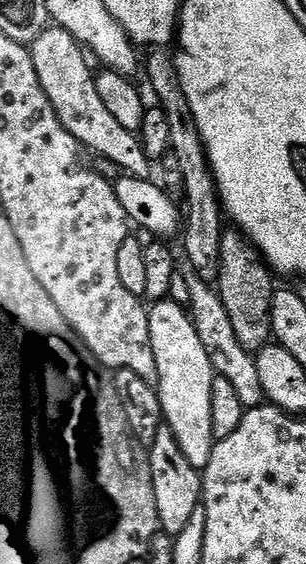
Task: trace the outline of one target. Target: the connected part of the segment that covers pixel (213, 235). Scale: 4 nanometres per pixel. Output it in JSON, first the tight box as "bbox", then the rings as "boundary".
{"bbox":[145,50,225,282],"boundary":[[[155,50],[151,57],[146,57],[145,72],[147,68],[147,80],[155,91],[158,103],[167,112],[172,125],[170,151],[175,152],[174,163],[180,168],[180,175],[184,178],[183,190],[187,194],[187,212],[185,208],[185,232],[187,228],[187,252],[185,258],[193,262],[197,268],[197,274],[203,280],[215,282],[219,279],[219,267],[221,266],[221,238],[225,231],[225,213],[219,199],[215,174],[211,170],[211,163],[207,160],[207,148],[203,145],[203,139],[199,131],[193,126],[179,128],[178,124],[188,119],[187,99],[183,97],[183,88],[179,84],[179,69],[174,55],[167,50]]]}

